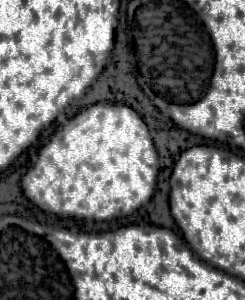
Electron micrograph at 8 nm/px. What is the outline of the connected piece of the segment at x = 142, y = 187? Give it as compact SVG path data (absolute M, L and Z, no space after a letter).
M94 104L76 114L66 126L59 127L39 148L36 164L22 178L22 190L24 196L46 214L108 222L128 216L150 202L158 170L158 152L144 120L124 104Z

